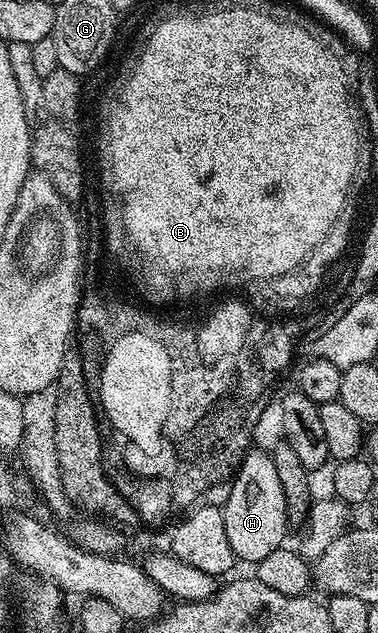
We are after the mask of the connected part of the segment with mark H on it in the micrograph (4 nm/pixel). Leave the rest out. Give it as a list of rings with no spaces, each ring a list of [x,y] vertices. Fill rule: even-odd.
[[[249,450],[239,468],[235,472],[235,480],[229,491],[229,497],[222,505],[226,522],[226,538],[230,542],[230,550],[234,550],[237,561],[255,566],[259,560],[266,558],[273,550],[278,550],[285,543],[284,535],[290,531],[288,511],[286,510],[286,494],[282,494],[282,482],[278,478],[278,466],[274,466],[271,455],[263,450]]]

